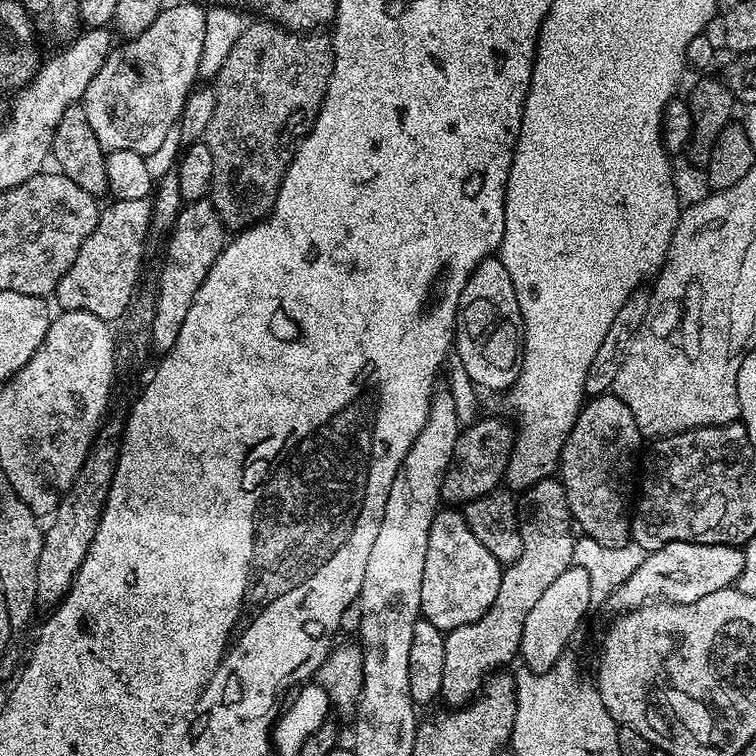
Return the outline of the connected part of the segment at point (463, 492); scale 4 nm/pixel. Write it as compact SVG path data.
M480 418L467 425L456 440L448 473L444 475L443 491L446 493L447 503L463 506L474 498L497 491L505 479L513 443L513 429L509 425L507 428L500 420Z

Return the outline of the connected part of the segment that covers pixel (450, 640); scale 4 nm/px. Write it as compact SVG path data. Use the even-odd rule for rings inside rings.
M548 477L532 484L525 489L518 500L517 512L520 520L520 533L522 534L522 557L514 563L507 565L501 571L502 583L499 586L498 595L494 600L494 606L478 618L478 622L470 622L466 626L458 626L446 633L446 674L442 676L442 690L440 696L448 699L452 706L463 706L473 699L484 687L486 677L503 669L512 659L517 659L520 651L523 627L526 616L533 609L535 603L542 597L543 592L552 582L573 565L575 535L571 512L568 508L568 499L565 497L564 485L555 477Z

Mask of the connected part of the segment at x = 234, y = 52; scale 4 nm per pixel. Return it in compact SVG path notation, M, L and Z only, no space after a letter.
M259 22L260 24L249 23L240 37L231 41L227 45L228 53L224 56L224 61L220 64L220 69L216 72L216 82L214 89L216 97L214 98L214 112L211 115L209 125L203 136L202 143L210 150L210 155L214 158L214 178L212 179L212 190L210 199L214 210L218 214L221 223L228 230L243 230L267 217L271 212L276 195L280 189L280 184L284 181L284 175L288 169L294 155L294 145L301 138L308 135L308 129L312 127L313 120L320 113L320 107L324 101L324 95L328 89L328 83L332 77L332 42L324 34L297 34L289 32L286 28L281 28L271 22Z

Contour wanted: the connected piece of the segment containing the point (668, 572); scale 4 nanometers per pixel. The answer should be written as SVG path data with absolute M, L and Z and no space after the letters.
M670 540L666 544L659 545L655 550L649 551L645 560L631 576L610 592L610 598L612 598L613 606L620 608L616 610L640 608L657 598L669 604L689 604L696 602L698 598L706 598L706 594L714 594L714 590L733 587L743 569L743 547L735 544L699 544L693 540Z

